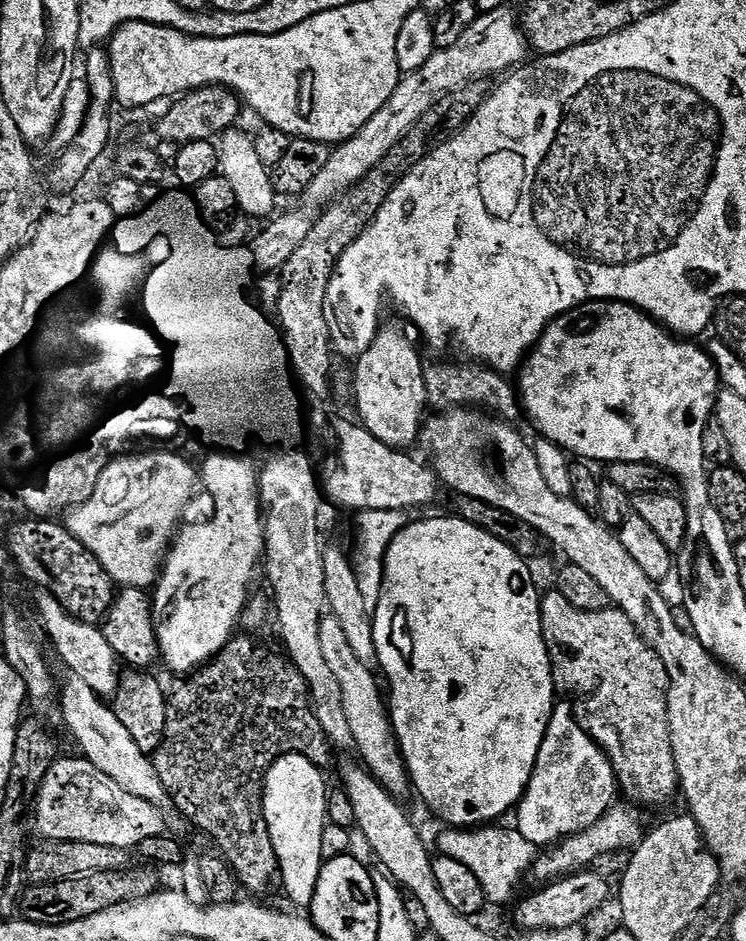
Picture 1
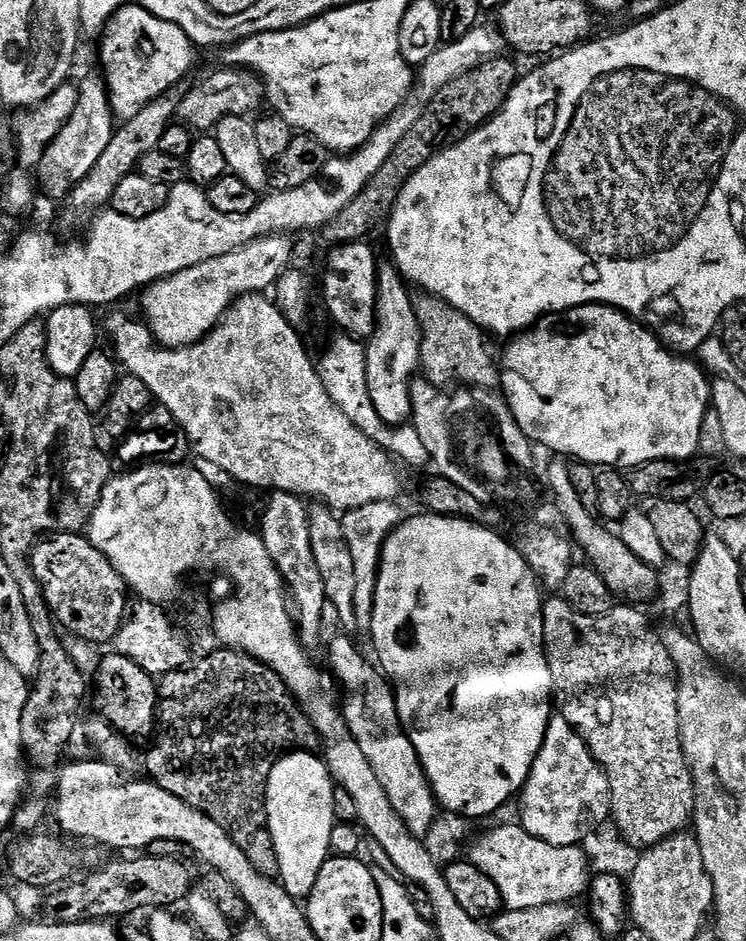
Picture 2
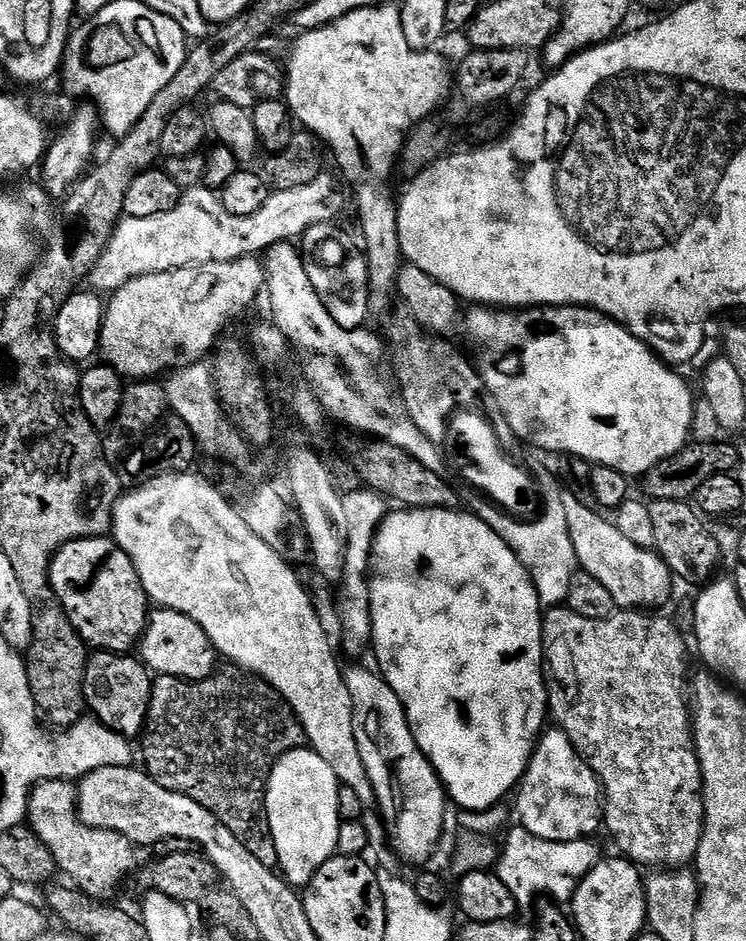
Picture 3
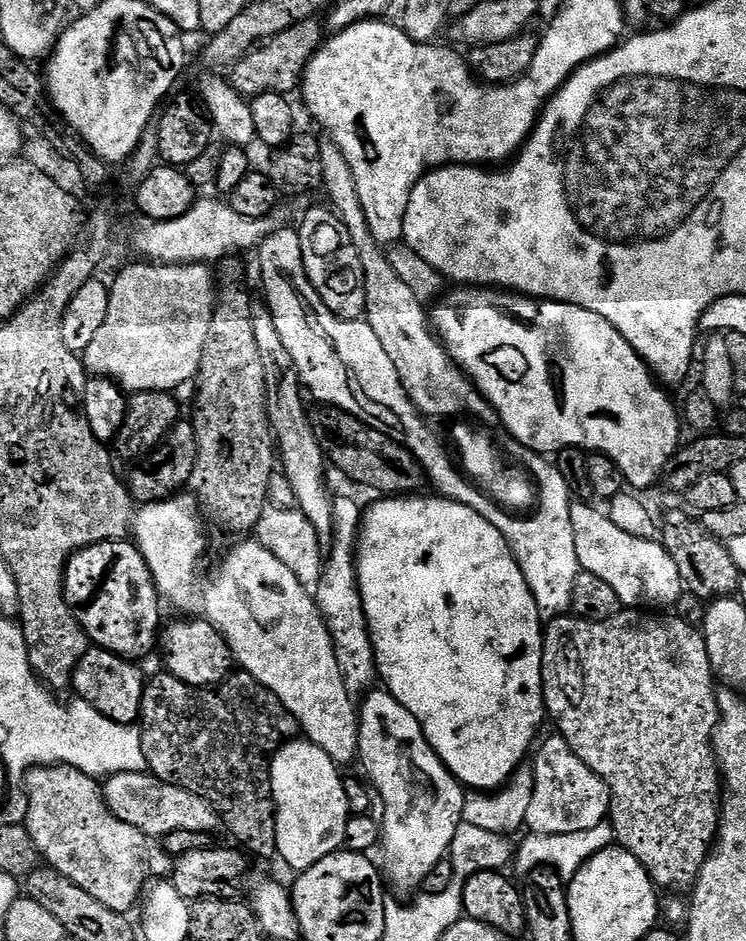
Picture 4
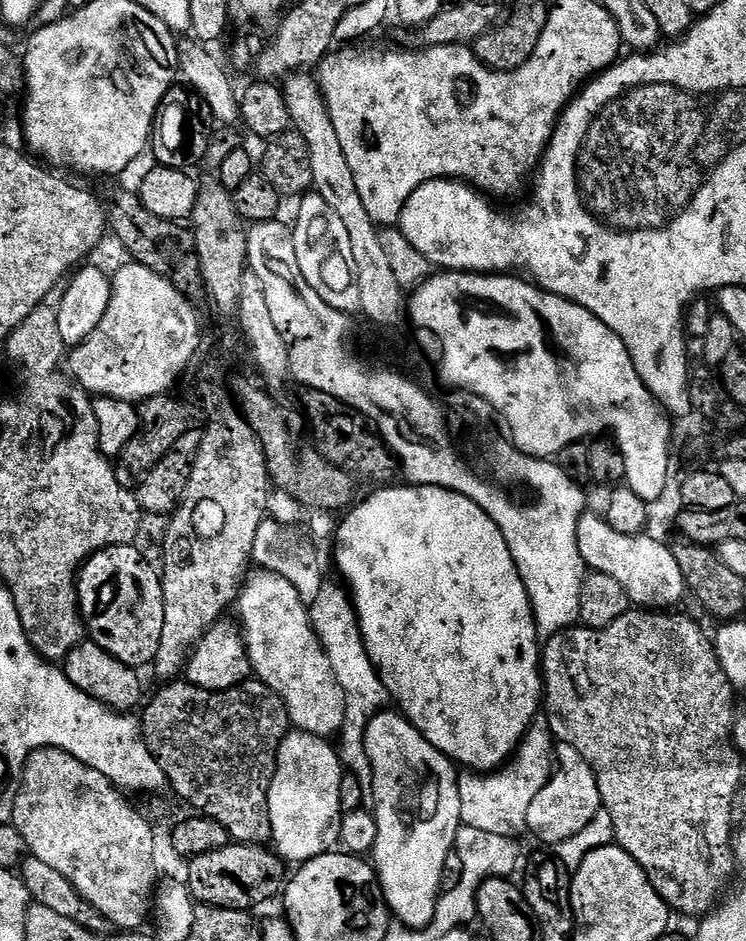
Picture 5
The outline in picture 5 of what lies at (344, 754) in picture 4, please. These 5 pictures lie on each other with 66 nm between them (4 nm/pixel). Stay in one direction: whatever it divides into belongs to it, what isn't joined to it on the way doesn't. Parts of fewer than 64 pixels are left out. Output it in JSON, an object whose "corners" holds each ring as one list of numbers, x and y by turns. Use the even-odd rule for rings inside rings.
{"corners":[[256,571,245,579,244,587,240,589,234,605,234,612,240,615,238,624,242,629,244,645,248,648,255,679,274,690,274,694,284,700,288,718,297,721,300,730,325,738,332,738,335,732,336,735,343,733,346,698,342,694,342,686,338,686,338,678,330,666,330,658,312,625,309,605,302,602,298,590,294,590,294,586,290,586,290,582,286,582,286,578,282,578,277,572]]}

